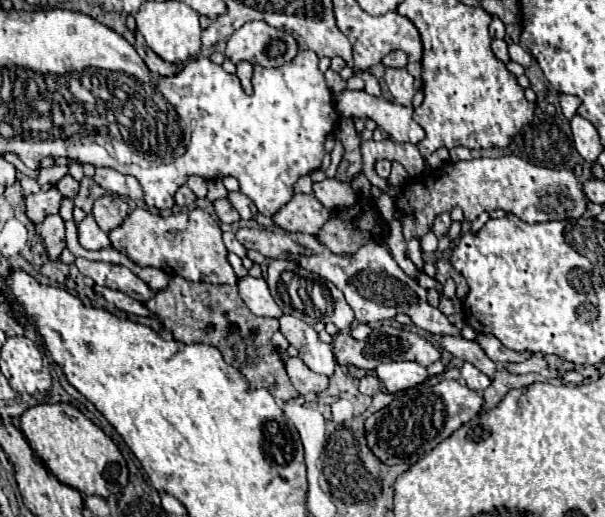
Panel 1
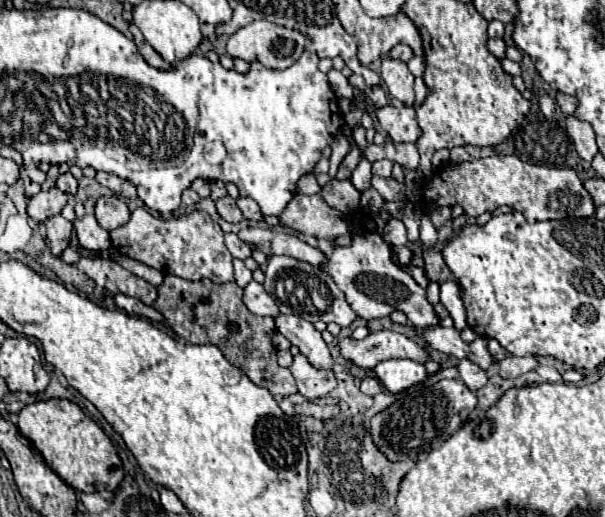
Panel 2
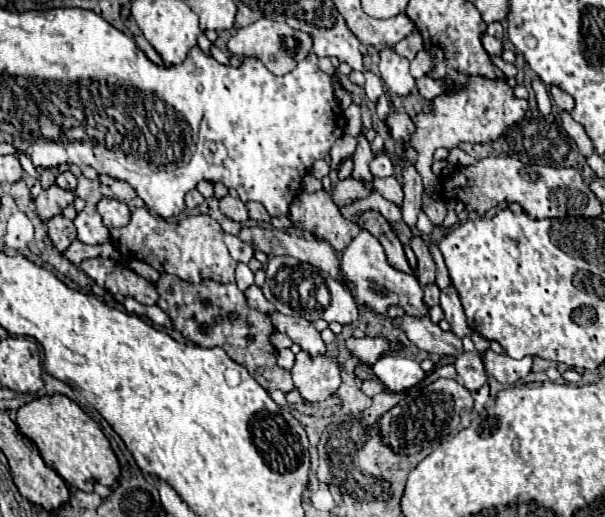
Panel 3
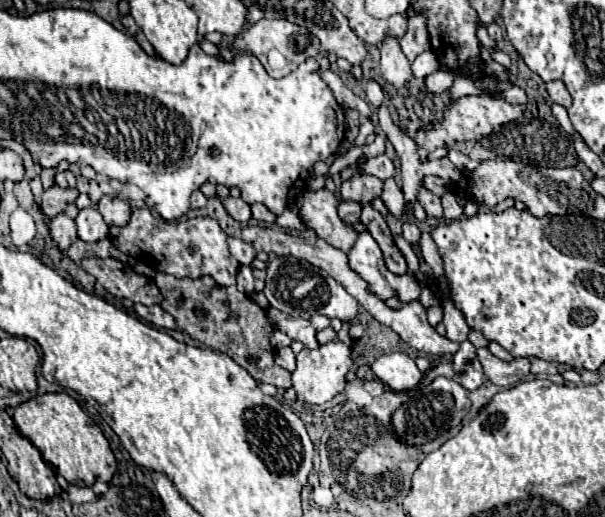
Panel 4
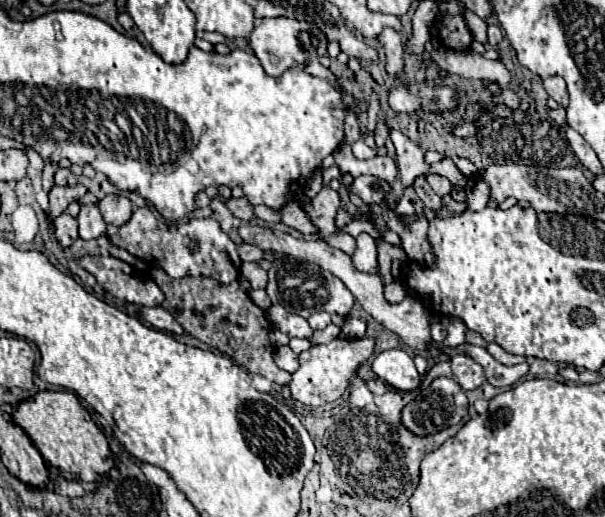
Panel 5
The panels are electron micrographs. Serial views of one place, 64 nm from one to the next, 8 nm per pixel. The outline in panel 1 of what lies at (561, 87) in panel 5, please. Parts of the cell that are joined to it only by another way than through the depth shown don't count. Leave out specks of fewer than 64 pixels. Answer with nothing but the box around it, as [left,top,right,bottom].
[560,94,580,120]

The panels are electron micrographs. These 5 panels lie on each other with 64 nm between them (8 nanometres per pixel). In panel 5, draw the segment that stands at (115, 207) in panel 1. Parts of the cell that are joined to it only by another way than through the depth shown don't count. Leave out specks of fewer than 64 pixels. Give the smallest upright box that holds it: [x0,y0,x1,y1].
[98,194,132,226]

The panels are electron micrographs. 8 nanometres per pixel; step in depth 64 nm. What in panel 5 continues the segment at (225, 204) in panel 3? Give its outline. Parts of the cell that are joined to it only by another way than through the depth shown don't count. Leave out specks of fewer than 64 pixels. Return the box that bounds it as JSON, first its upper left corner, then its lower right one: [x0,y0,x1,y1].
[228,198,255,221]

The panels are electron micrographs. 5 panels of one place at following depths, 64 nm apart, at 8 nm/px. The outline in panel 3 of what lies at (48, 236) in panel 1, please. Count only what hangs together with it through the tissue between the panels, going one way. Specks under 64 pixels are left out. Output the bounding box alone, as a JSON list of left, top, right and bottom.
[46,214,76,252]

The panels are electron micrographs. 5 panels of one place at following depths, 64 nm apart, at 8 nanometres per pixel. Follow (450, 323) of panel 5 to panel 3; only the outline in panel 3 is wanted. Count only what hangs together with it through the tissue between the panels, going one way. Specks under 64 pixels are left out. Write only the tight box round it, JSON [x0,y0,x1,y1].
[440,286,472,338]

